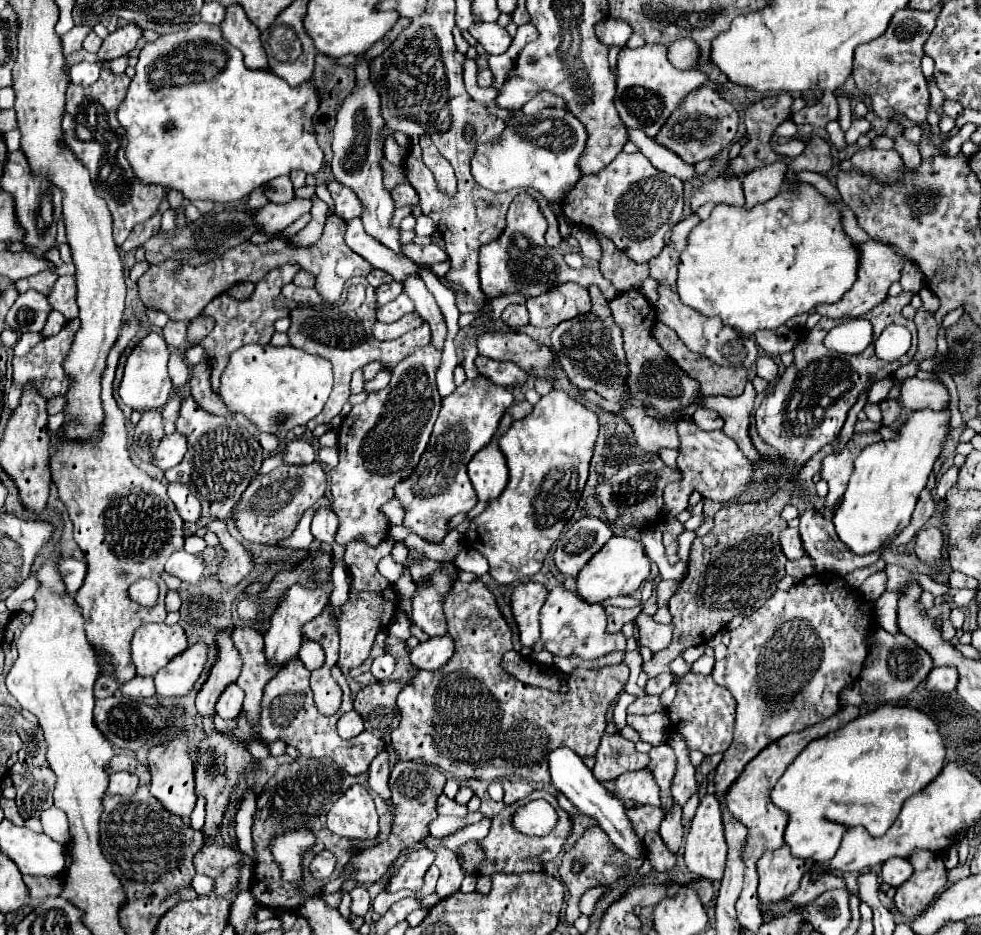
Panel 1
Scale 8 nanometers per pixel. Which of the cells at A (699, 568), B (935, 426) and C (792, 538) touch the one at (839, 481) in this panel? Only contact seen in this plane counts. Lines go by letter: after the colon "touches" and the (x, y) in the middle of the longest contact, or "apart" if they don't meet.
A: touches (835, 452)
B: touches (853, 468)
C: apart

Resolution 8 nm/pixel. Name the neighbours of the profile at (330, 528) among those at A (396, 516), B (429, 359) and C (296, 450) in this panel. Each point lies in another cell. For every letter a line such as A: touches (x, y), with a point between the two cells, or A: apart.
A: apart
B: touches (338, 520)
C: apart

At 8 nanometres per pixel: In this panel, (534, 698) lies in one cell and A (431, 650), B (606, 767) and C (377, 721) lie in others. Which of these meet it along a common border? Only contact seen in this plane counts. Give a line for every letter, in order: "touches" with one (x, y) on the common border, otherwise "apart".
A: touches (443, 664)
B: touches (598, 743)
C: touches (396, 703)

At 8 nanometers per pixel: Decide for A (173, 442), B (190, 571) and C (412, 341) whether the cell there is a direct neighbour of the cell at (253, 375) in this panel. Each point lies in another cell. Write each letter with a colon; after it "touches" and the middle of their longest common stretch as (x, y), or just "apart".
A: apart
B: apart
C: touches (332, 376)

